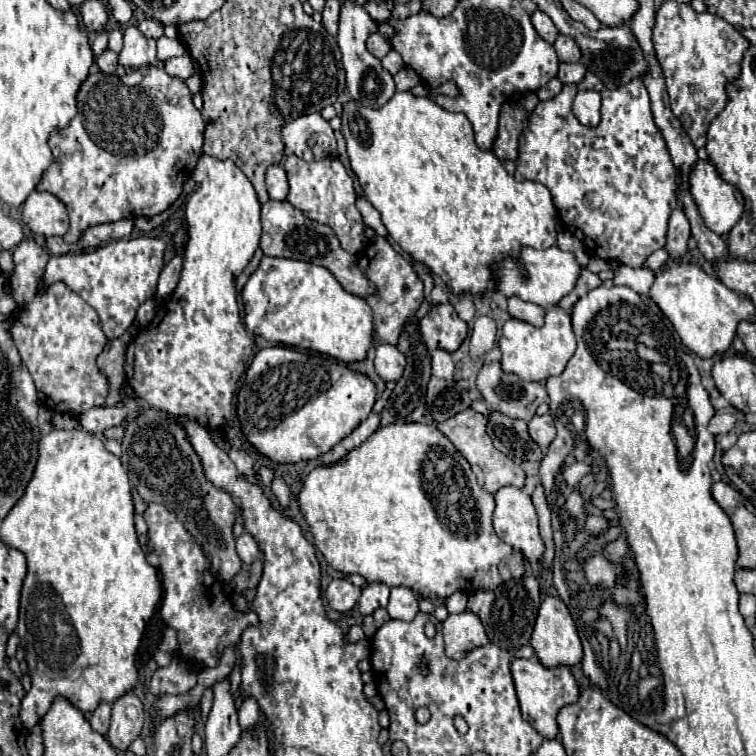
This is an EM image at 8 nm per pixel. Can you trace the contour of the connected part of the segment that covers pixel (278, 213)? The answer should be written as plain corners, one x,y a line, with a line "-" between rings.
267,200
261,208
261,224
263,224
263,236
261,236
261,250
265,256
277,256
277,258
293,258
293,260
303,260
303,262
313,262
319,266
325,266
339,282
341,286
361,298
377,294
375,286
369,282
369,278
361,272
357,266
355,254
347,252
341,248
341,242
337,240
335,232
319,224
311,218
307,218
301,210
293,208
289,202
279,202
279,200

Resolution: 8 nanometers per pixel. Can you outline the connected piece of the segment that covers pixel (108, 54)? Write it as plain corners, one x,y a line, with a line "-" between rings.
105,50
99,58
97,58
97,66
101,72
105,74
113,74
117,70
117,54
113,50

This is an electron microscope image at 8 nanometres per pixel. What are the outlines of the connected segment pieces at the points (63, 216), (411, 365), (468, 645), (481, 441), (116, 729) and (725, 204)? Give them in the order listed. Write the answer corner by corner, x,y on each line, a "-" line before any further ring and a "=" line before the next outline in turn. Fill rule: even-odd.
31,192
23,204
23,222
39,236
63,236
69,230
69,216
59,198
49,192
=
415,316
403,326
397,348
405,354
407,366
405,366
403,376
397,380
397,386
393,388
393,392
387,400
387,406
381,410
381,426
403,424
403,422
421,422
423,420
425,390
427,390
427,382
431,378
431,358
429,358
429,350
423,342
423,336
421,336
421,330
419,330
419,320
=
473,612
449,616
443,622
443,638
445,638
445,654
453,660
461,660
473,648
485,646
489,642
485,638
481,620
=
467,410
465,414
457,414
453,418
449,418
449,422
441,422
437,424
437,428
453,442
453,446
467,458
467,462
471,464
471,470
473,474
477,476
477,482
481,488
485,488
487,492
495,494
501,486
517,486
517,488
523,488
525,484
525,472
519,464
515,464
511,458
507,458
505,454
501,454
489,434
487,434
487,418
475,410
=
127,692
125,696
113,702
113,714
111,714
107,740
111,742
115,750
127,750
129,744
141,734
143,724
145,724
143,704
133,692
=
697,160
695,162
693,170
689,172
689,192
697,204
697,212
701,214
701,218
709,230
723,236
739,222
739,218
743,214
743,196
735,186
727,184
719,176
717,168
709,160

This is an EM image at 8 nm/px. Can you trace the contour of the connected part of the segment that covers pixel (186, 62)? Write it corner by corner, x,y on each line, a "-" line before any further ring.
179,56
179,58
171,58
165,62
165,72
177,78
187,80
189,76
193,76
197,72
197,66
193,62
193,58
189,56

